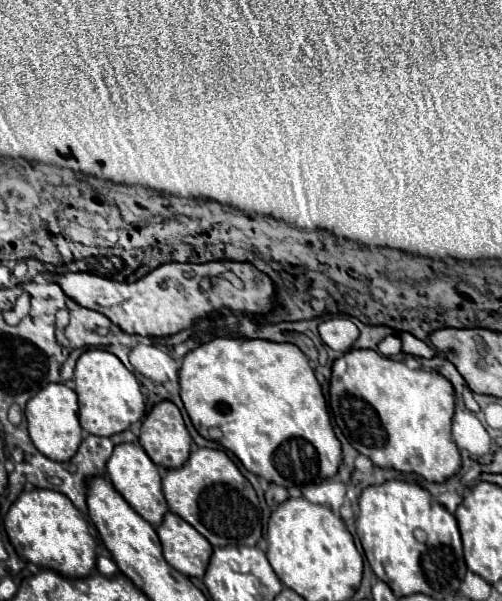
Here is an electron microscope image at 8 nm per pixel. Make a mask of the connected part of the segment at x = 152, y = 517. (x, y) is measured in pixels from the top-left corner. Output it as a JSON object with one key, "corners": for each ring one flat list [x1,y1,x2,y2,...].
{"corners":[[121,443,115,445,113,455,107,461,107,477,113,483,113,487,123,495,123,499,151,525,159,525,163,515,167,513,167,501,161,491,161,473,157,465,149,459,149,455,143,451,143,447,135,443]]}

